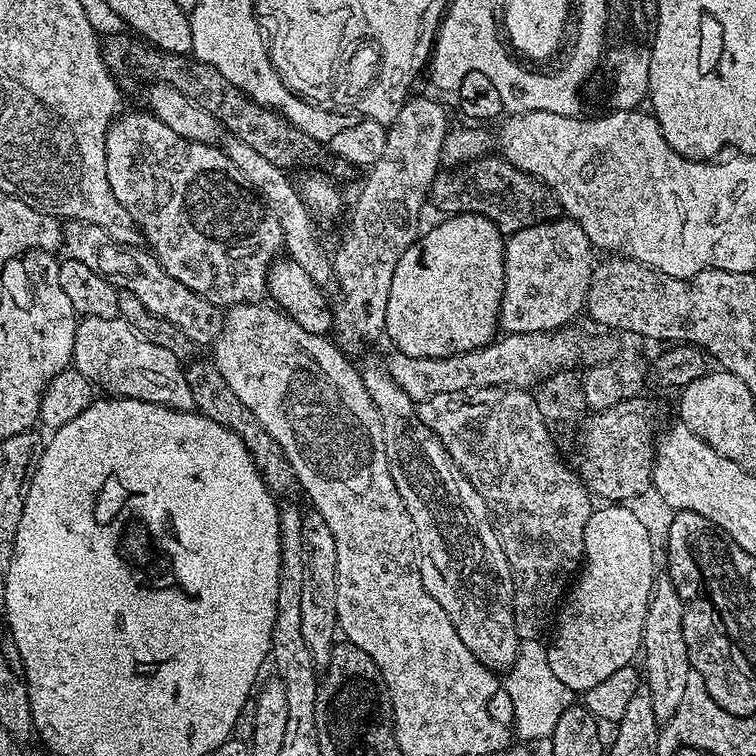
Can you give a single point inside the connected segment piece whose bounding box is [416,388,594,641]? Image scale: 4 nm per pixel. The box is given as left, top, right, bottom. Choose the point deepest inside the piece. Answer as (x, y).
(497, 436)

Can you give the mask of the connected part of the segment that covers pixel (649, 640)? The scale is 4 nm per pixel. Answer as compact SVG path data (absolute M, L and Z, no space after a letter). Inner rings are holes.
M660 574L652 581L652 600L646 610L644 623L644 643L642 645L642 674L646 687L652 695L654 718L661 722L674 718L674 712L682 703L682 694L686 691L686 678L690 671L686 638L682 630L684 600L678 598L674 590L672 577Z

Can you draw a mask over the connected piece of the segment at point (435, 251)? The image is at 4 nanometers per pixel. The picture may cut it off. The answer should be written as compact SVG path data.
M462 212L449 215L441 224L436 224L432 229L421 234L413 244L408 247L406 254L398 258L398 266L394 266L394 279L390 282L390 299L386 302L386 322L384 331L387 339L392 339L392 348L397 352L406 354L410 358L442 358L443 356L469 352L475 348L485 348L493 343L498 336L500 322L500 303L502 302L502 290L504 289L504 246L506 243L505 233L490 222L490 218L479 216L473 212Z

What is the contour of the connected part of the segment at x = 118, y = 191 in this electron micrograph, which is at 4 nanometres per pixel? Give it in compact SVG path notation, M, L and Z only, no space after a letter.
M125 111L117 116L108 127L106 172L110 186L114 190L114 196L118 198L118 202L130 214L130 218L137 226L139 235L143 239L144 236L148 239L149 245L147 244L147 247L152 255L158 258L158 262L172 278L178 278L178 282L182 282L182 286L194 290L202 298L209 300L210 303L220 305L221 309L230 309L235 304L254 304L263 301L268 290L268 271L276 263L284 247L284 231L282 226L278 226L278 218L272 207L261 199L253 189L242 183L244 180L242 170L238 170L234 166L234 162L230 162L230 158L224 152L223 147L179 137L178 134L170 130L170 127L166 126L166 123L147 111L127 112Z

